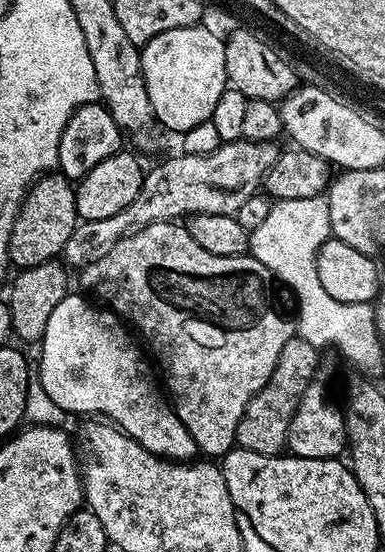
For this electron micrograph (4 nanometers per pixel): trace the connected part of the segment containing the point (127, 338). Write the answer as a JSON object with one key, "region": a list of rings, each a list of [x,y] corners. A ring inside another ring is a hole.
{"region":[[[75,291],[68,292],[67,297],[57,303],[53,315],[49,315],[49,323],[45,323],[45,335],[38,346],[43,358],[39,361],[39,373],[37,369],[37,384],[45,387],[49,399],[53,399],[53,403],[57,403],[64,414],[87,413],[83,415],[91,419],[106,419],[112,425],[118,425],[121,432],[129,434],[137,443],[141,443],[145,451],[169,461],[190,462],[197,453],[193,435],[185,431],[185,423],[181,423],[181,419],[171,408],[164,390],[157,384],[153,369],[151,374],[151,369],[139,350],[140,342],[116,313],[86,296],[83,297],[78,297]]]}

